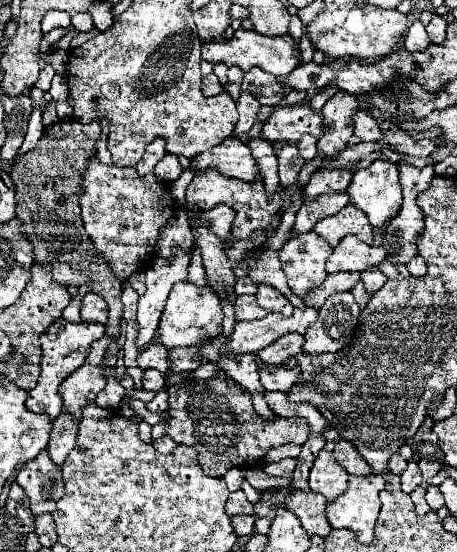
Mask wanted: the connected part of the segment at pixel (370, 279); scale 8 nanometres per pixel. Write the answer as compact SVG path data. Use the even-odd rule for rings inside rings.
M372 268L372 270L362 272L362 282L364 282L364 288L366 288L370 294L374 294L374 292L378 292L378 290L388 282L388 278L386 278L378 268Z

